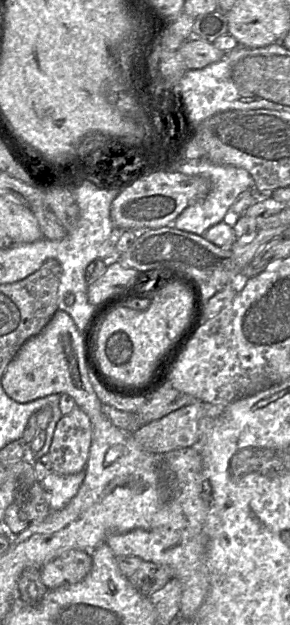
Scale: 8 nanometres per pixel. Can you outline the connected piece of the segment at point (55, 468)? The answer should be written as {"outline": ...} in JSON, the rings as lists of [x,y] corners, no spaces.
{"outline":[[[76,407],[56,425],[48,452],[52,472],[67,476],[85,470],[91,442],[91,421],[83,410]]]}

